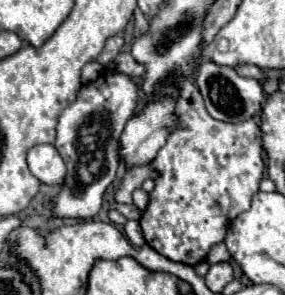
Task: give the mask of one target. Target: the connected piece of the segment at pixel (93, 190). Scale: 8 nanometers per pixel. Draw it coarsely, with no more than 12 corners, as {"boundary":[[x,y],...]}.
{"boundary":[[106,71],[58,117],[66,181],[56,217],[100,211],[138,105]]}

